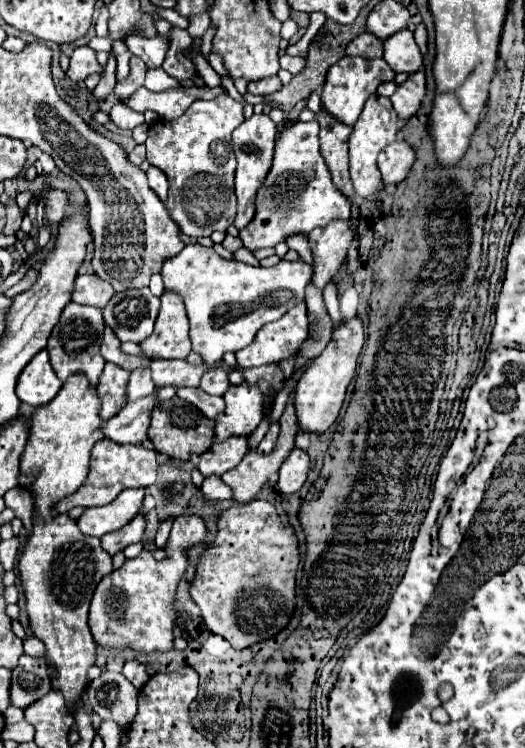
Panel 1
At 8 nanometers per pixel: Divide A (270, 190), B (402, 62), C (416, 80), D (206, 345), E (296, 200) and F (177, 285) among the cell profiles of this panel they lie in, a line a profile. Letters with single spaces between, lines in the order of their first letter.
A E
B
C
D F

